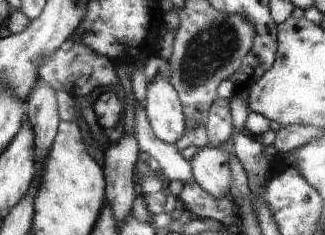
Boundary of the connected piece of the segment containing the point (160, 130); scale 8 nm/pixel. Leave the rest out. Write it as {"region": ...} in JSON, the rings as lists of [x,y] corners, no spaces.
{"region":[[[157,74],[146,88],[146,109],[153,134],[166,144],[176,144],[184,134],[182,104],[168,76]]]}

